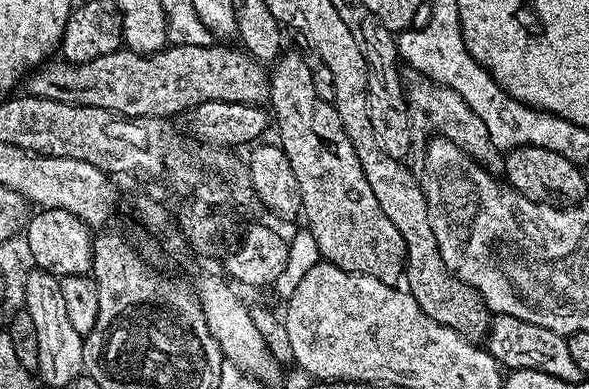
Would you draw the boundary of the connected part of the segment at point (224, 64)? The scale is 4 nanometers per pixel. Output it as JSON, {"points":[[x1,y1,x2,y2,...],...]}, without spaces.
{"points":[[170,44,165,48,154,54,137,54,136,52,123,48,112,52,108,56,100,56,91,62,67,62,65,60,50,60,41,68,33,71,29,75,28,83,30,82,29,93,36,98,47,98,48,100,56,100,57,102,67,102,68,104,76,104,77,106,91,106,92,108,104,108,105,110,113,112,118,116,125,116,128,118,149,118,151,116,156,118,169,119,170,114,182,114,194,109,195,106,204,104,205,102,249,102,251,104,262,104,269,99,270,96,270,80,268,77,268,70,263,63,259,62,257,58,251,56,245,49,237,48,233,50,230,46,218,46,218,44,211,44,208,46,189,46,183,44]]}

